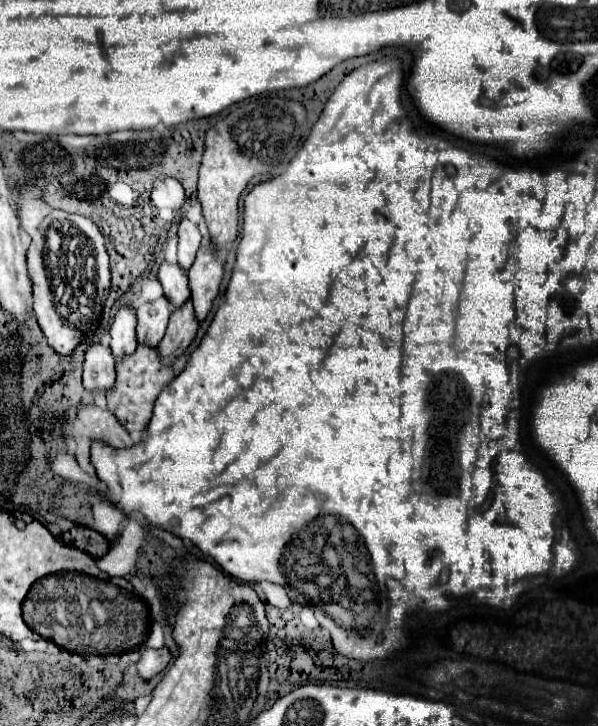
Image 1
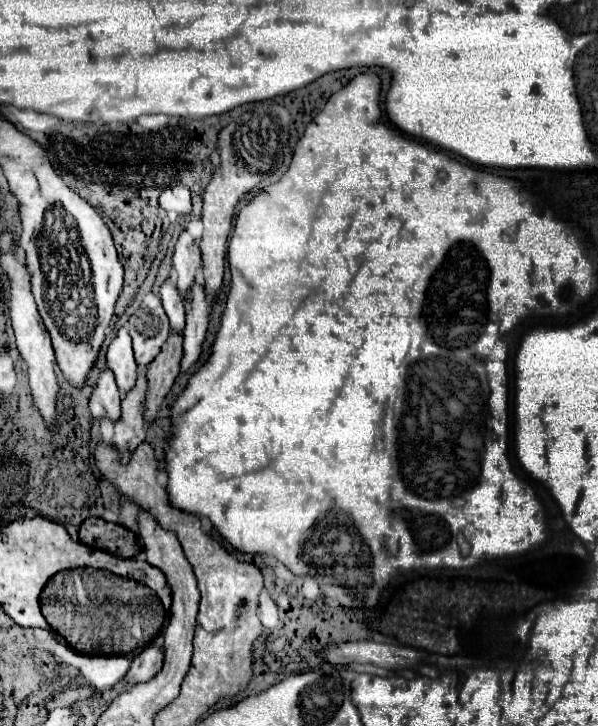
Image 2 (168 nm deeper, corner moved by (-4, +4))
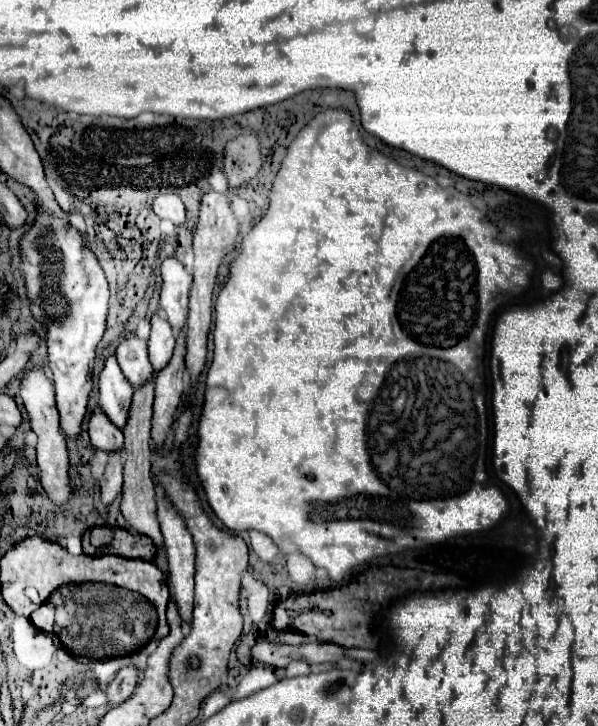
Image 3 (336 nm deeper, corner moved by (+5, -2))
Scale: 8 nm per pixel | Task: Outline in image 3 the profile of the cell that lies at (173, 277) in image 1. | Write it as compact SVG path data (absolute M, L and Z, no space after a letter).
M154 314L152 318L152 332L148 340L148 358L156 372L168 366L172 352L174 352L174 332L168 324L168 320L162 318L162 314Z

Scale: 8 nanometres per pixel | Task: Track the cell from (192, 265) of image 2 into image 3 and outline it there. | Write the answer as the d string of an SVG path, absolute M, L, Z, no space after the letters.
M166 258L162 264L162 278L164 282L160 292L160 308L166 312L172 330L178 334L186 326L188 290L192 276L176 258Z

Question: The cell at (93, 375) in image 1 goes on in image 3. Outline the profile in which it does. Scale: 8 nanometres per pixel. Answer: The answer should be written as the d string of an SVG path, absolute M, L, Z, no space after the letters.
M102 412L92 414L88 422L88 434L92 440L92 446L96 450L104 452L120 452L124 446L124 436L122 430L116 428Z

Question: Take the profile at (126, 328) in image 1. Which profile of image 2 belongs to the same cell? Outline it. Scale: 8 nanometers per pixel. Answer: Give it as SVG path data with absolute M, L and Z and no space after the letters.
M119 328L115 340L109 344L107 350L107 366L113 370L117 378L119 390L125 394L129 388L133 388L135 378L137 378L137 362L133 358L133 346L131 346L131 336L127 328Z

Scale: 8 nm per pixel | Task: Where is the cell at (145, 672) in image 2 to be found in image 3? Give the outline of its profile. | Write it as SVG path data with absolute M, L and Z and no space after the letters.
M134 666L122 668L122 670L116 674L116 678L108 684L108 688L106 688L108 700L110 700L114 706L122 704L126 698L130 698L130 694L132 694L134 688L136 688L136 684L138 684L138 670L136 670Z

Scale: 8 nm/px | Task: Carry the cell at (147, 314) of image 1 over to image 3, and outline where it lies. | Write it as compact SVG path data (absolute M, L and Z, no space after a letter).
M126 334L126 340L116 350L116 360L134 390L144 386L154 374L146 344L136 334Z

